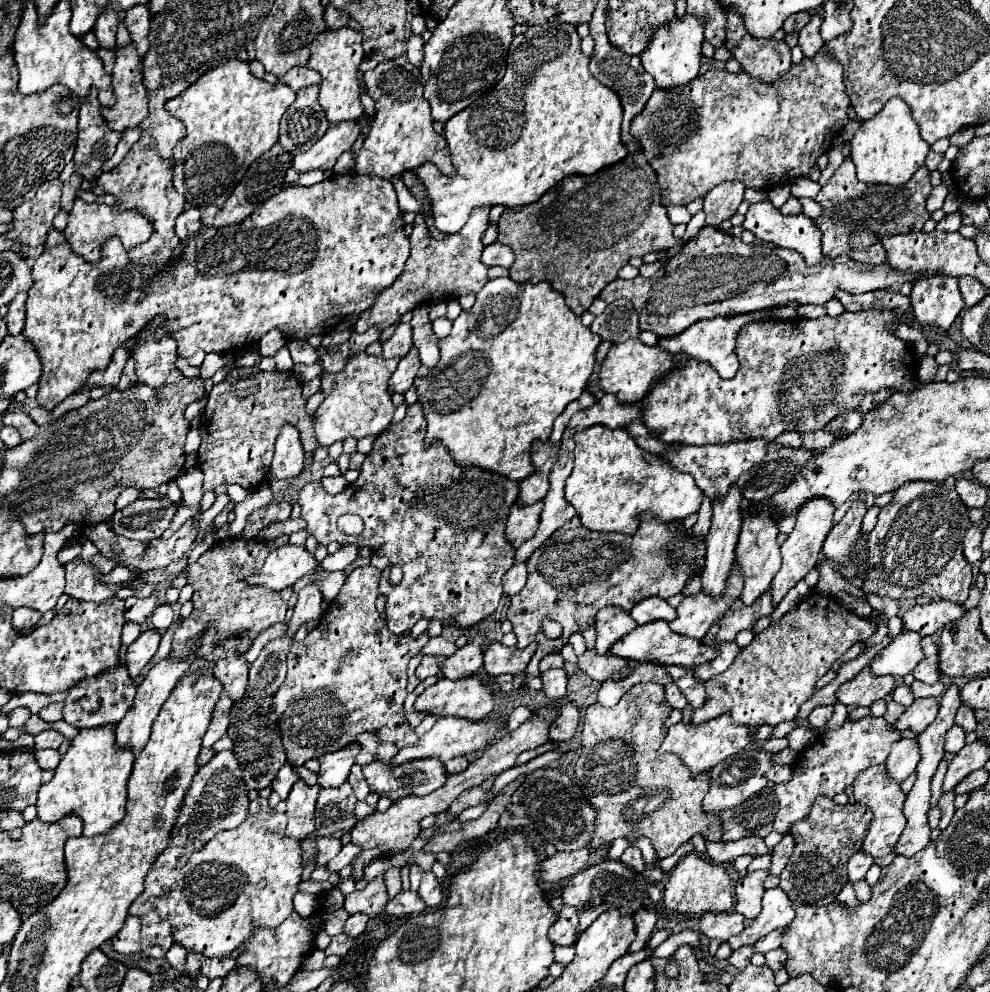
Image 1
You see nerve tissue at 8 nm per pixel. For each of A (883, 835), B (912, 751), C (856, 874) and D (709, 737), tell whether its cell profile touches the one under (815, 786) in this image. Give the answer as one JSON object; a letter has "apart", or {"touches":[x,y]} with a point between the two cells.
{"A":{"touches":[864,769]},"B":{"touches":[890,749]},"C":"apart","D":"apart"}

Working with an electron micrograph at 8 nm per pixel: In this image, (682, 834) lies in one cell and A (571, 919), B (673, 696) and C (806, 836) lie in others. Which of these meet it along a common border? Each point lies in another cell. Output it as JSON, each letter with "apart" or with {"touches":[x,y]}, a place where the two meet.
{"A":"apart","B":{"touches":[667,699]},"C":"apart"}

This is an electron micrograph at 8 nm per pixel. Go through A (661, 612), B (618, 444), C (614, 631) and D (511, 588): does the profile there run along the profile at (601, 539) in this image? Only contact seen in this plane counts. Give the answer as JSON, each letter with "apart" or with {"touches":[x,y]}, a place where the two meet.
{"A":{"touches":[645,598]},"B":{"touches":[626,533]},"C":{"touches":[597,614]},"D":{"touches":[525,582]}}

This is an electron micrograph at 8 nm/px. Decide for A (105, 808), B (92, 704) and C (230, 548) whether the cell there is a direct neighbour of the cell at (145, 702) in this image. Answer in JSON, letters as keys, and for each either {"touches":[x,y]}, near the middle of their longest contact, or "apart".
{"A":{"touches":[121,745]},"B":{"touches":[128,709]},"C":{"touches":[179,656]}}

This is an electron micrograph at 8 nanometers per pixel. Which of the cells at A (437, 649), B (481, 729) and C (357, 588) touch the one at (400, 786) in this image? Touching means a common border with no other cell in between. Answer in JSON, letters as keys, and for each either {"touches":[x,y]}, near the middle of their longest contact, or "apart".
{"A":"apart","B":{"touches":[418,758]},"C":{"touches":[376,761]}}

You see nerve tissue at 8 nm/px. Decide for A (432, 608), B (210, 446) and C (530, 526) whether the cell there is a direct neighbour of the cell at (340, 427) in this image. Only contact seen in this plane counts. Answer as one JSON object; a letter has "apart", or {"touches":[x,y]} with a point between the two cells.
{"A":{"touches":[384,429]},"B":{"touches":[313,430]},"C":"apart"}

